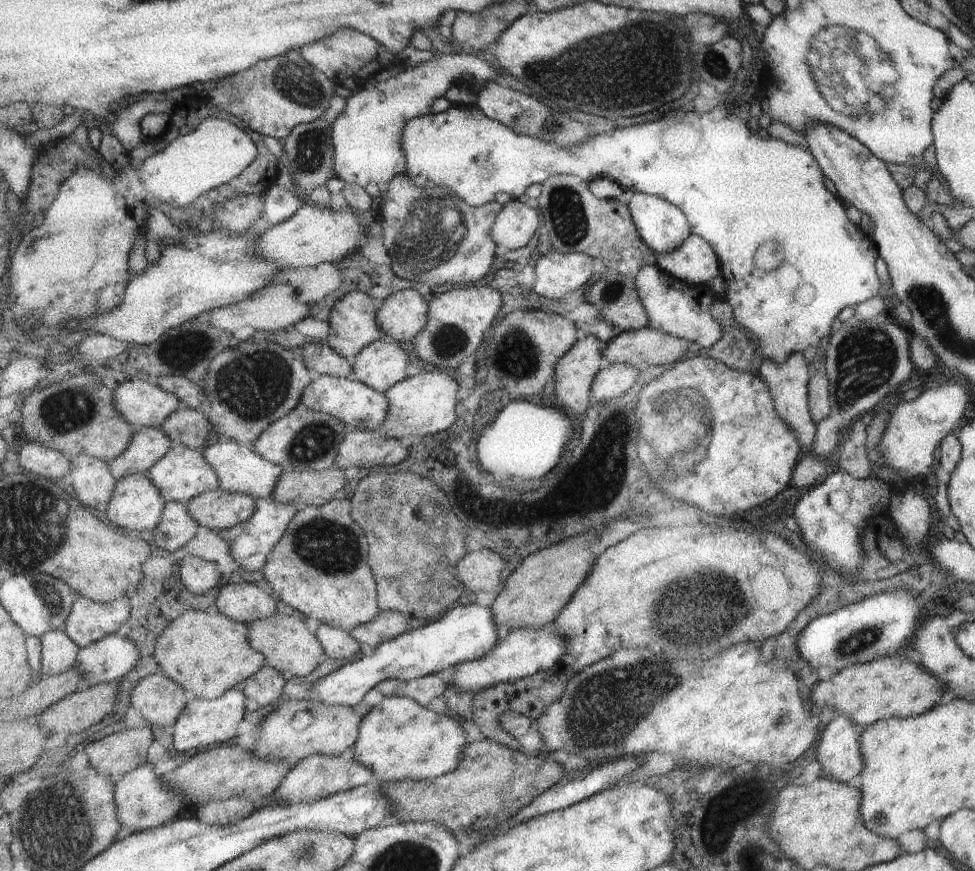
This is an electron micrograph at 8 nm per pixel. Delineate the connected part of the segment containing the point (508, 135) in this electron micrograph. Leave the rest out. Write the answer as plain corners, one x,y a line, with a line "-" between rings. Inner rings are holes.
451,105
443,113
431,113
429,116
419,116
419,118
413,118
411,122
407,122
407,126
403,130
403,152
407,156
406,175
411,178
413,184
417,184
417,186
421,186
422,188
434,188
435,186
451,188
457,196
461,196
467,204
474,208
489,204
497,194
501,193
510,195
512,199
521,199
525,195
526,188
529,188
532,184
543,185
547,180
551,179
551,176
556,175
577,176
589,184
592,180
600,177
611,178
611,180
615,180
617,184
620,184
621,187
629,189
632,192
641,192
647,195
662,197
686,214
687,220
691,224
692,234
699,236
703,241
707,241
707,244
710,244
710,247
714,250
715,256
718,258
719,268
721,269
720,276
727,283
723,301
731,308
735,326
739,326
755,342
755,348
759,350
761,359
767,358
767,360
771,360
775,364
781,364
793,352
802,353
805,348
821,348
824,340
831,332
830,326
833,319
839,315
841,310
849,307
855,308
857,304
861,304
861,302
865,302
865,300
869,300
869,298
877,295
880,284
875,272
874,263
878,255
872,240
870,238
867,240
863,236
863,231
860,228
857,230
857,226
849,222
845,214
846,210
843,202
836,195
831,194
831,192
825,189
825,186
823,186
823,174
807,149
805,150
799,146
787,144
782,140
776,140
769,135
761,138
757,134
753,134
751,132
753,126
749,123
745,124
743,118
741,118
741,114
728,114
727,116
723,116
721,120
710,120
707,110
698,112
691,109
691,106
685,108
687,114
685,112
673,112
671,116
667,116
665,120
659,120
659,122
637,124
637,126
629,126
629,128
623,128
623,130
617,130
617,132
609,132
609,134
595,136
593,140
581,142
581,146
577,146
577,148
567,148
567,146
561,148
557,142
545,142
545,140
541,140
541,138
536,138
535,136
522,136
521,134
515,133
505,124
485,116
476,105
465,107
-
776,267
783,268
783,270
777,272
-
785,268
793,268
797,272
797,276
789,274
789,270
785,270

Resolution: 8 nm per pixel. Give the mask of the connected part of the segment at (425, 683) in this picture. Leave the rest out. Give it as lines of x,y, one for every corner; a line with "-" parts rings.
439,673
409,681
390,679
379,684
377,689
384,697
403,696
427,706
433,698
442,696
447,690
447,679

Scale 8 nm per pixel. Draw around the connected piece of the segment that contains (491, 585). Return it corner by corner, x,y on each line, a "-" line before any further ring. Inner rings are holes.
481,549
477,552
469,552
459,564
457,564
458,578
473,593
495,592
501,584
503,570
507,563
500,554
489,549

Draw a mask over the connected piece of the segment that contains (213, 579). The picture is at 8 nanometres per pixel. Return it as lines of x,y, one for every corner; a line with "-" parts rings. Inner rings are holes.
188,552
180,554
179,579
189,592
203,595
217,586
221,576
215,562
203,560

